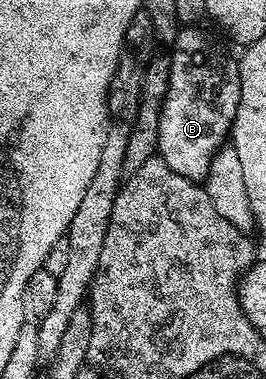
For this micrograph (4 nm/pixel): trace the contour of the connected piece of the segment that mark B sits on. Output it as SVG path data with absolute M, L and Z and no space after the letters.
M182 26L168 52L167 97L159 113L156 149L159 158L175 173L194 181L204 180L218 150L226 146L241 96L241 72L235 59L216 47L199 28Z

